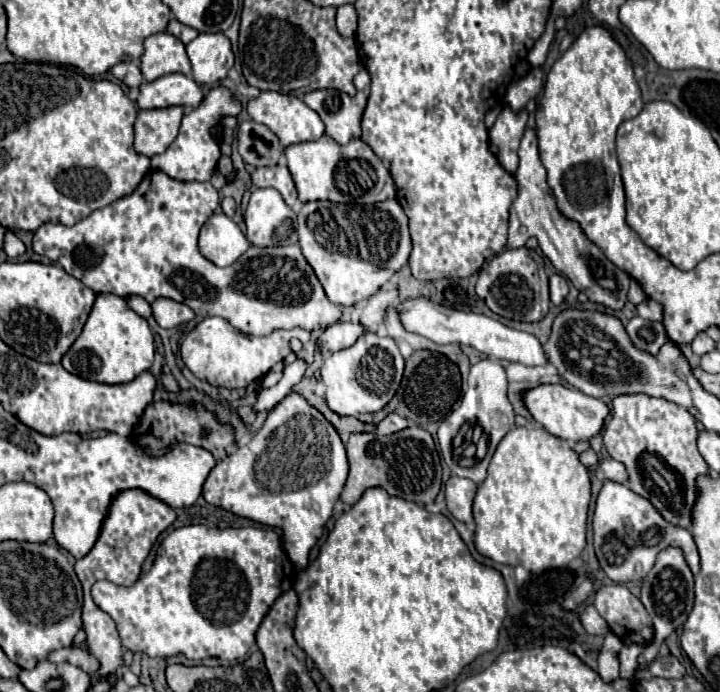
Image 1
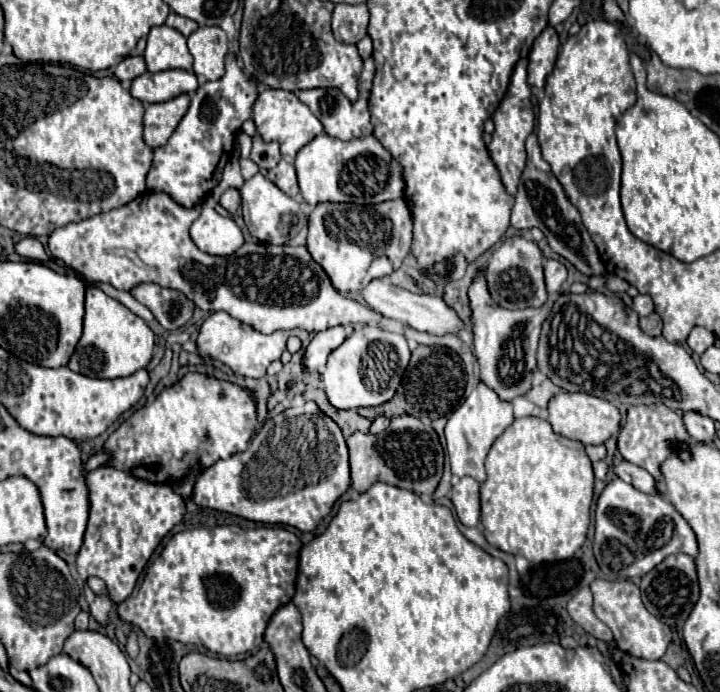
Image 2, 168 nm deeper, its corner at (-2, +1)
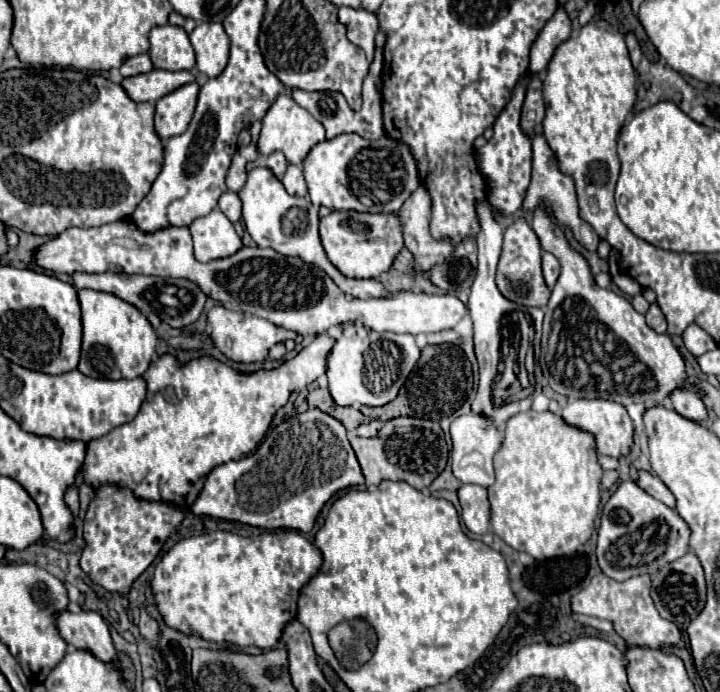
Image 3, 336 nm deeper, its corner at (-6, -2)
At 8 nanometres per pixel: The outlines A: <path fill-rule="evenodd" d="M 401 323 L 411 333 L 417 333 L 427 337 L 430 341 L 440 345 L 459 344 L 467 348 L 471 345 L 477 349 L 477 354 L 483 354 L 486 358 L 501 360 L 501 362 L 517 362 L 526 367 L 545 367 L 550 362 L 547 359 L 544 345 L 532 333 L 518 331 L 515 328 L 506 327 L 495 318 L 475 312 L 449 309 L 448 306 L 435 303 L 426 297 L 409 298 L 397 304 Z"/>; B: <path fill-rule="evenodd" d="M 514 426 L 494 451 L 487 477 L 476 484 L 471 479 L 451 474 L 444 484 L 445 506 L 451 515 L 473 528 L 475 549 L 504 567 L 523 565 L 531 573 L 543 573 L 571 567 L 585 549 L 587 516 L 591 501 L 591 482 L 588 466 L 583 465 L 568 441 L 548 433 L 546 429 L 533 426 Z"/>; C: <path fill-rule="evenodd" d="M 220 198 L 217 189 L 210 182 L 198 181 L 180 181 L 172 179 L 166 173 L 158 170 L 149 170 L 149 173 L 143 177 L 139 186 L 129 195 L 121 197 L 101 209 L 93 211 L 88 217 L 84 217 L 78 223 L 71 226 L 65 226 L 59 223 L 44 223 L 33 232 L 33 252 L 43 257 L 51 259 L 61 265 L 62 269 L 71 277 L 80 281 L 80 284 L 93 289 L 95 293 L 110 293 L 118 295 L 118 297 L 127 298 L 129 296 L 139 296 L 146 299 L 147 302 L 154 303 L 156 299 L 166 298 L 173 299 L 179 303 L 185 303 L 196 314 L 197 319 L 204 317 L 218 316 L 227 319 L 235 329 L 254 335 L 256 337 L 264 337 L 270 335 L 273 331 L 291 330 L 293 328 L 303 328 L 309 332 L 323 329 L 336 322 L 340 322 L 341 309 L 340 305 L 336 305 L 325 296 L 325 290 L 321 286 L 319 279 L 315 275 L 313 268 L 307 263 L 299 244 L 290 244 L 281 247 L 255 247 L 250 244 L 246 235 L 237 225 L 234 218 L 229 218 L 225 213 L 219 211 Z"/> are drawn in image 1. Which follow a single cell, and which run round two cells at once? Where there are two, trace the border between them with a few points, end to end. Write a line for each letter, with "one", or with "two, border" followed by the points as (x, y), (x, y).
A: one
B: two, border (478, 484), (471, 506), (472, 527)
C: two, border (218, 211), (216, 210), (200, 226), (198, 250), (222, 267), (232, 264), (252, 246)

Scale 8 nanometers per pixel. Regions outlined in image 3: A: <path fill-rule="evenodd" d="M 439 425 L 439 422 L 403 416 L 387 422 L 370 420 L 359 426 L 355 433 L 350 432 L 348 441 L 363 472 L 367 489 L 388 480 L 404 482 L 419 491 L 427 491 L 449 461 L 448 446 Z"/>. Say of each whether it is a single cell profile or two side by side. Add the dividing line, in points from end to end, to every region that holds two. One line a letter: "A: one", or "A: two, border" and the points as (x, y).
A: two, border (384, 422), (374, 436), (366, 437), (354, 433)

